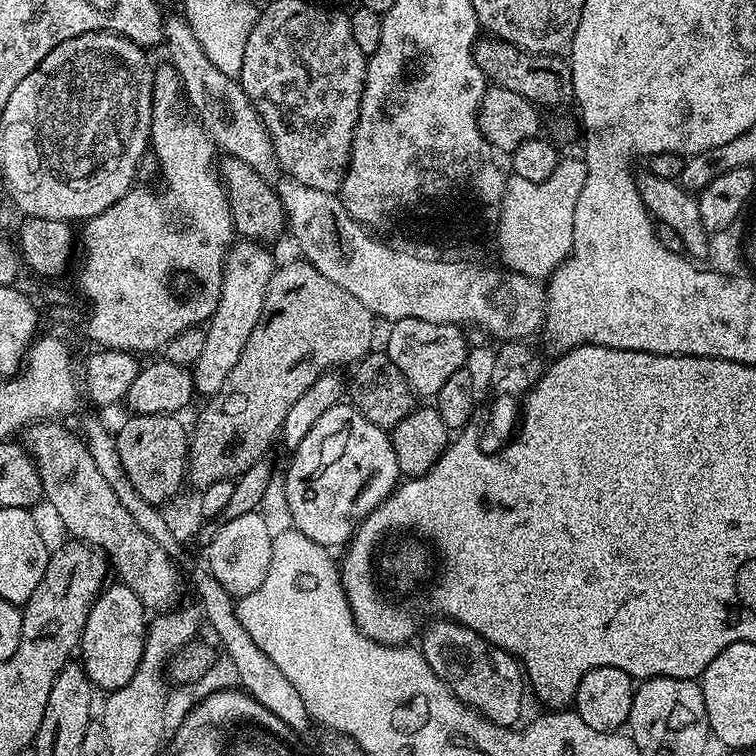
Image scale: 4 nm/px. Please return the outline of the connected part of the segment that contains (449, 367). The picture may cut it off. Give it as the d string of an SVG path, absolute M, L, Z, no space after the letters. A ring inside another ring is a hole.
M402 318L391 325L388 332L388 345L386 351L388 356L402 370L408 385L412 387L417 397L434 398L442 385L454 374L454 370L465 367L468 361L468 340L464 337L465 329L458 324L439 324L438 322L422 322L422 318Z

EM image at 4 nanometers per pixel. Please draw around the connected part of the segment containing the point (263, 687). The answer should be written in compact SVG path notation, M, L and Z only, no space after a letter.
M209 575L207 577L208 582L208 616L206 612L206 620L208 620L215 632L215 634L222 639L222 644L226 652L226 656L219 655L213 664L211 665L212 670L212 689L217 691L219 688L225 686L237 686L243 691L246 691L249 696L255 698L260 705L270 710L276 718L281 718L282 721L286 722L291 729L297 734L304 733L303 731L311 724L312 719L309 712L306 710L306 704L302 700L302 696L298 693L298 690L294 689L291 685L290 680L286 678L286 674L282 673L282 670L278 669L278 666L271 662L270 658L266 657L266 654L262 653L261 648L257 645L250 634L246 633L246 628L238 622L235 599L231 594L223 588L222 584L216 580L214 576Z

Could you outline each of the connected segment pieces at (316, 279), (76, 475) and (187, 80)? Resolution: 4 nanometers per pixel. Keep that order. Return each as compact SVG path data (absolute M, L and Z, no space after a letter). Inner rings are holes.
M295 259L289 264L281 263L277 267L276 273L270 278L270 286L266 294L264 309L258 318L258 326L254 326L254 334L250 334L250 339L246 342L246 350L242 350L242 358L238 362L238 366L234 366L234 370L230 370L222 390L205 403L208 405L205 406L204 413L201 414L200 421L196 424L196 429L194 427L191 429L186 480L189 485L193 484L193 486L191 485L193 489L202 490L214 482L223 480L235 481L236 477L246 474L246 470L250 470L250 466L265 459L268 447L274 442L277 443L280 427L286 422L286 414L290 414L290 406L294 406L294 402L298 402L298 398L302 398L302 394L306 394L306 390L310 390L310 386L314 386L314 382L318 382L318 378L322 378L329 370L340 370L343 364L355 365L373 351L372 323L374 323L374 317L372 312L366 310L366 306L362 306L362 302L358 302L358 298L354 298L354 294L346 294L346 290L342 290L342 286L334 286L334 282L330 282L330 278L326 278L326 274L318 274L318 270L314 270L314 266L307 260Z
M33 422L23 429L23 447L29 456L36 461L36 469L42 482L43 499L60 515L64 528L73 541L87 544L90 548L99 550L106 557L115 579L126 585L134 594L138 594L138 602L142 602L145 610L159 614L177 607L176 595L180 592L180 576L176 573L177 561L168 556L149 534L144 534L137 522L131 518L129 511L118 502L118 497L111 490L106 480L102 478L90 450L79 435L77 437L68 428L63 428L60 422Z
M170 14L165 17L163 38L164 50L168 52L167 61L172 68L178 70L187 105L216 143L217 149L224 156L233 156L246 162L246 166L250 166L262 177L272 178L275 172L279 173L281 167L276 161L270 134L254 110L250 98L246 98L239 79L222 74L222 70L218 70L218 66L210 62L190 30L188 21L181 15Z

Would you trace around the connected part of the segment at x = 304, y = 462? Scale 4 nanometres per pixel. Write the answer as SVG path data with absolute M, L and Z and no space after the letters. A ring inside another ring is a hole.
M348 402L335 404L333 408L326 410L326 414L322 414L322 418L318 418L318 422L314 422L314 426L310 426L310 434L306 434L306 438L302 438L302 442L291 453L291 456L292 461L288 464L288 473L284 476L284 500L288 503L289 514L292 515L291 523L302 534L306 534L306 538L318 542L323 548L329 550L335 550L339 544L340 547L347 545L352 538L353 532L356 530L357 524L362 523L387 496L392 494L396 489L398 481L401 479L398 462L394 458L394 446L392 445L391 435L385 429L374 426L374 422L370 422L357 408L352 407L351 403Z

